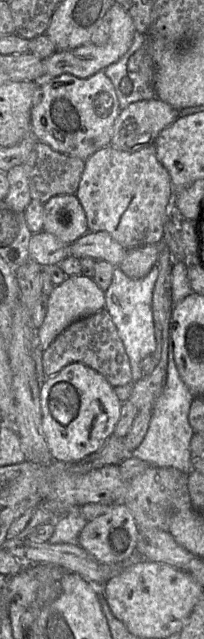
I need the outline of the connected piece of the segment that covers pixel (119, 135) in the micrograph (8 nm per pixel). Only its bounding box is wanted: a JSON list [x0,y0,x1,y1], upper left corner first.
[110,98,180,152]

